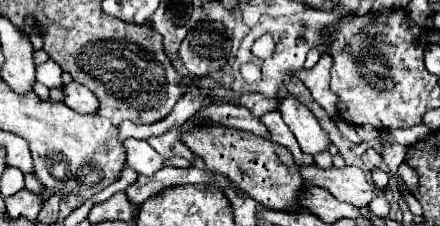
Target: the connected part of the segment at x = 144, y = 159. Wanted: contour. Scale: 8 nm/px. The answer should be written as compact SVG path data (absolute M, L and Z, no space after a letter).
M125 139L125 149L127 149L127 159L125 163L133 167L139 175L155 175L165 165L165 159L147 143L139 139Z

